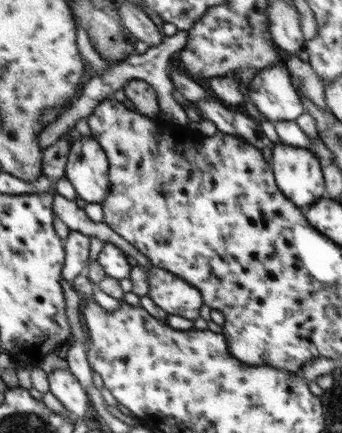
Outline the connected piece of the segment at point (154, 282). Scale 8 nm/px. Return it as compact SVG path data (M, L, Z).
M144 266L143 268L148 270L150 299L152 299L158 307L161 307L169 314L180 315L180 317L186 317L186 319L193 321L200 316L200 307L205 303L203 302L203 297L200 291L198 291L198 288L192 287L192 285L186 283L186 280L180 279L178 276L159 267L150 266L148 268Z

